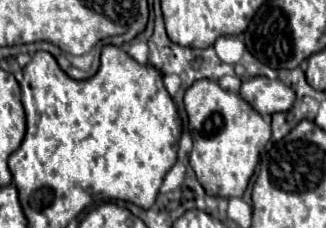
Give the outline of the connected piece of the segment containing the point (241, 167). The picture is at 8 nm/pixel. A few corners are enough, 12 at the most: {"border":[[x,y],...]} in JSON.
{"border":[[210,79],[186,91],[190,167],[242,197],[271,116]]}

